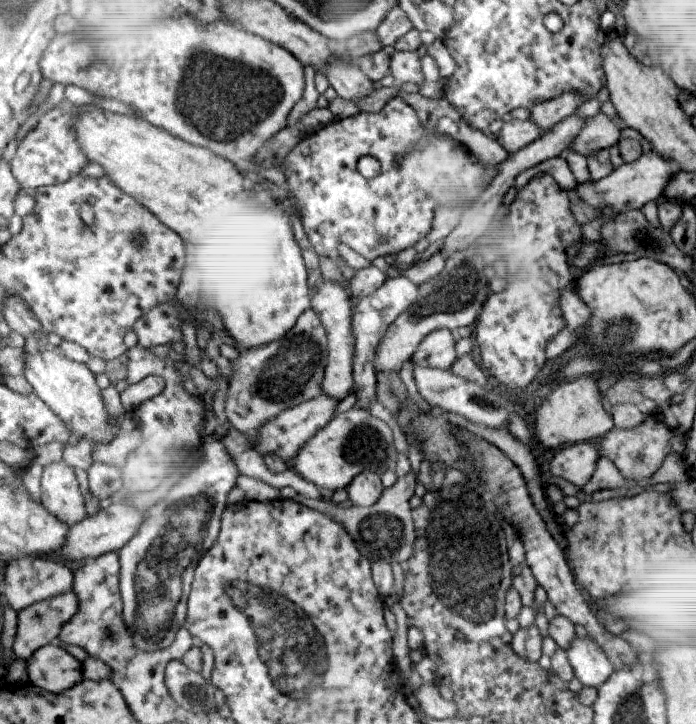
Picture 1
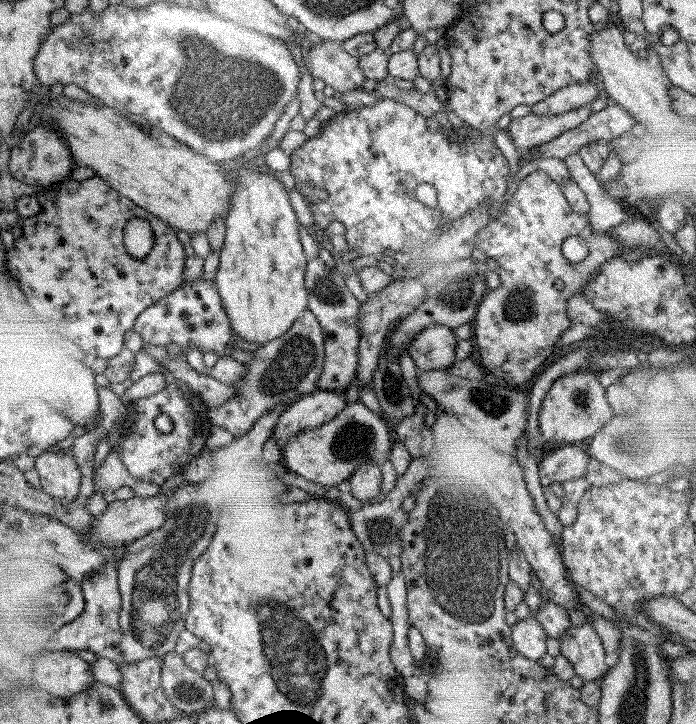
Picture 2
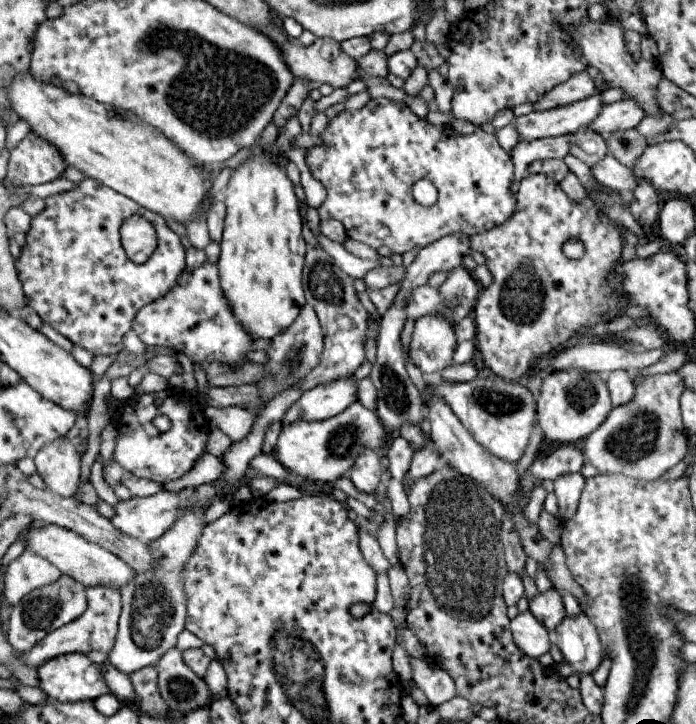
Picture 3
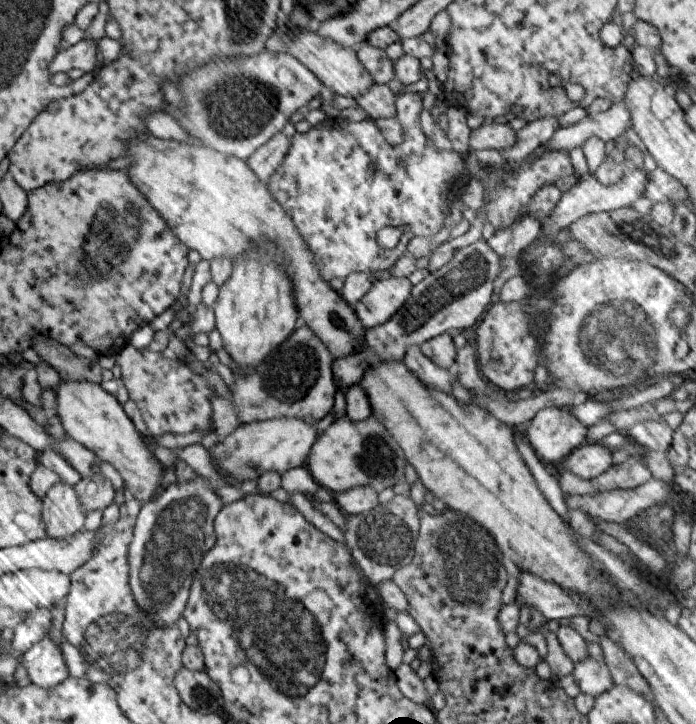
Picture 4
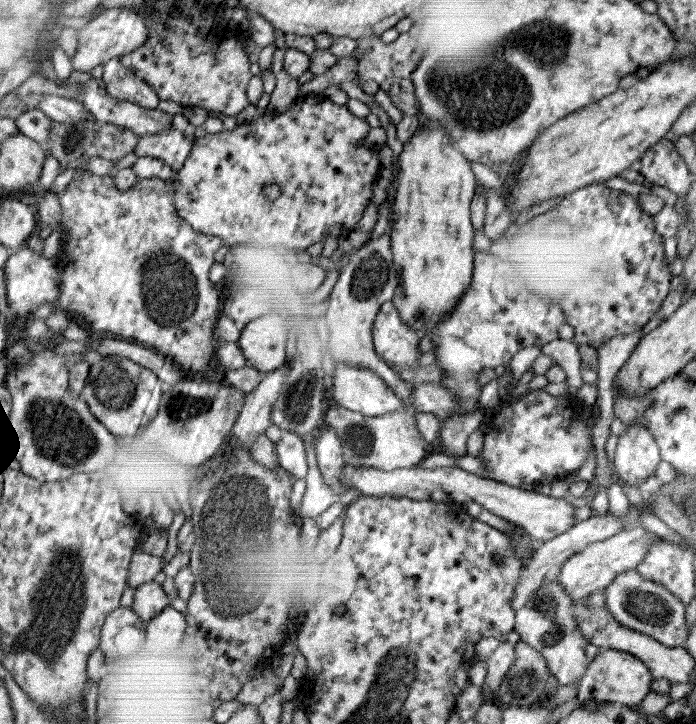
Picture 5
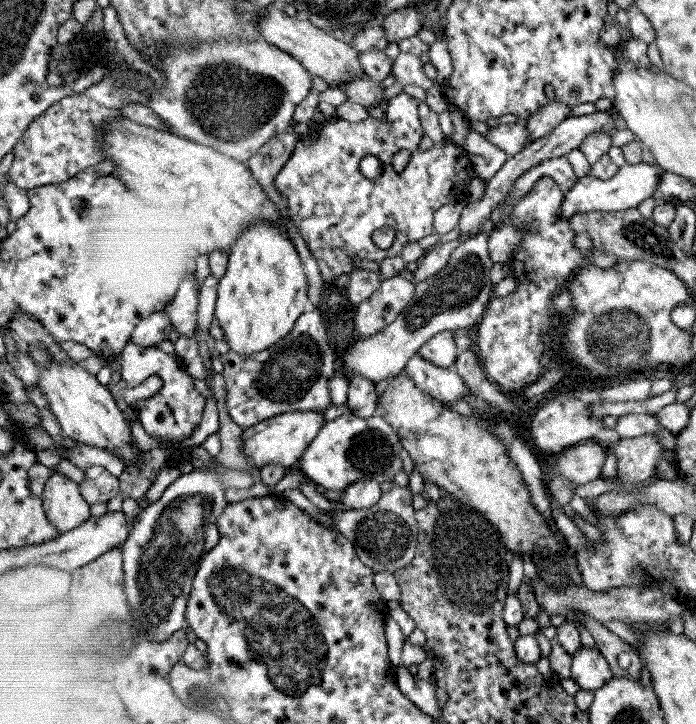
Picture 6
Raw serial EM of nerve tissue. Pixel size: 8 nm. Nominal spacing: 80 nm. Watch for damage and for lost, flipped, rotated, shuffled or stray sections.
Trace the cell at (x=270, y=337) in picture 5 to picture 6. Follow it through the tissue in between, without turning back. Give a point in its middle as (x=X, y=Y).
(x=440, y=350)

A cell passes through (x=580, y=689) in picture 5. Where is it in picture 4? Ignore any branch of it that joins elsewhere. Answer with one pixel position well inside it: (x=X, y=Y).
(x=46, y=665)

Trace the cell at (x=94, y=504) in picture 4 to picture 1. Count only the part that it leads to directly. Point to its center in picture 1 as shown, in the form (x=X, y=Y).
(x=105, y=481)

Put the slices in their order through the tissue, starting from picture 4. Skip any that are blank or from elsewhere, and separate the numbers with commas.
4, 6, 1, 2, 3, 5

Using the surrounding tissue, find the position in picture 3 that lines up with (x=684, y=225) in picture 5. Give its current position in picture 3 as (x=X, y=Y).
(x=11, y=225)

